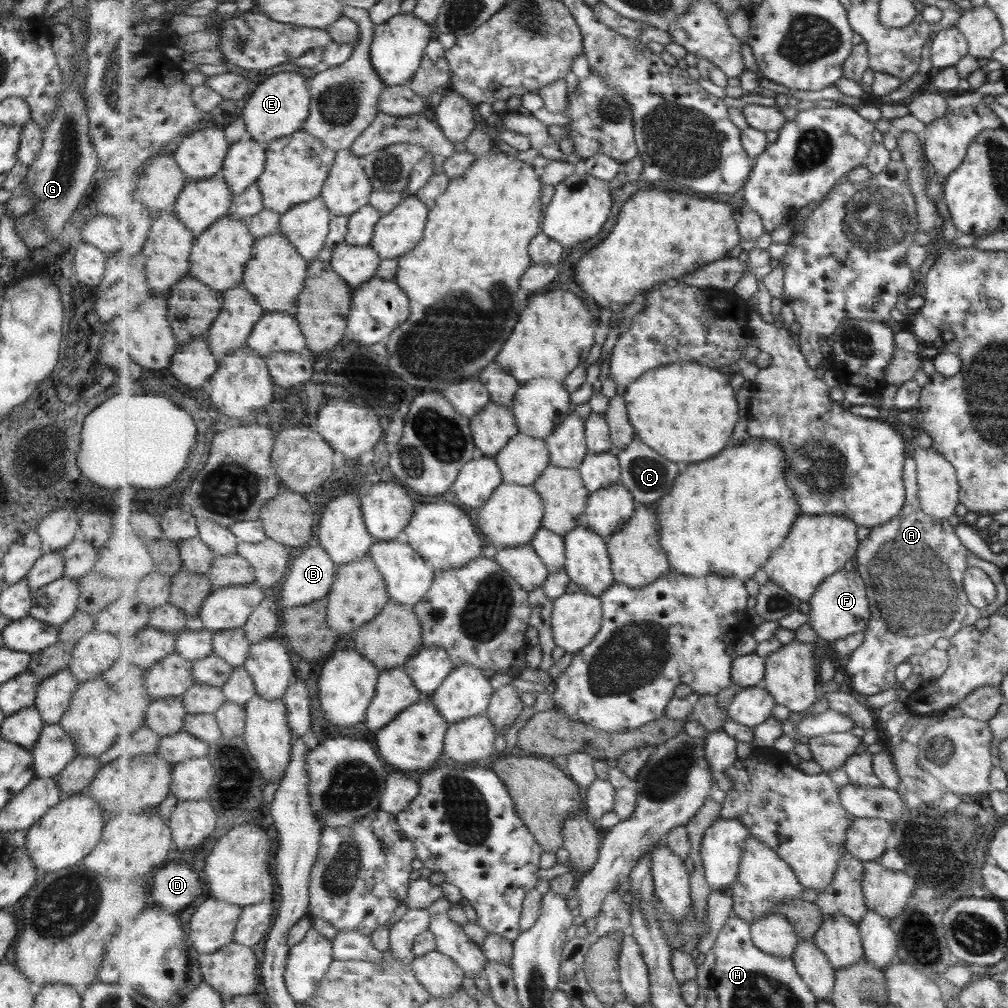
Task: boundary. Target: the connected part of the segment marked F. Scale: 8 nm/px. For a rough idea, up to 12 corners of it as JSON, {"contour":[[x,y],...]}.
{"contour":[[848,567],[809,602],[819,640],[864,632],[871,603],[864,578]]}

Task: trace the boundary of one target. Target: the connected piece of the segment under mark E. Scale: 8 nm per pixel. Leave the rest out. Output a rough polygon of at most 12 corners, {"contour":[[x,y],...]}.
{"contour":[[271,75],[242,117],[259,144],[291,136],[310,115],[309,78]]}

